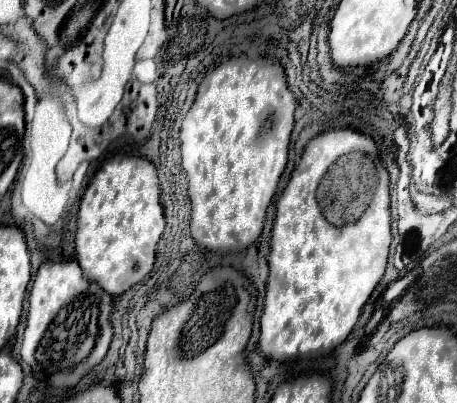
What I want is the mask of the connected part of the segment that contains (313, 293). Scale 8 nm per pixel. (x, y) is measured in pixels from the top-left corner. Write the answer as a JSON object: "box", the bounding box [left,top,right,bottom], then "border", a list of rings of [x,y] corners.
{"box":[257,130,391,360],"border":[[[329,130],[315,136],[301,156],[301,162],[291,174],[291,180],[285,192],[277,200],[277,216],[271,230],[271,252],[269,252],[269,280],[267,280],[267,296],[265,296],[265,310],[261,314],[261,338],[257,348],[273,358],[273,360],[296,360],[301,356],[315,356],[315,354],[333,352],[339,344],[347,340],[353,326],[361,316],[363,304],[369,300],[371,292],[379,284],[385,274],[389,246],[391,246],[391,212],[389,212],[389,178],[379,178],[379,186],[369,208],[363,216],[349,226],[335,228],[331,226],[321,208],[317,204],[315,192],[333,162],[337,162],[343,154],[351,152],[365,152],[375,154],[375,142],[355,130]]]}

